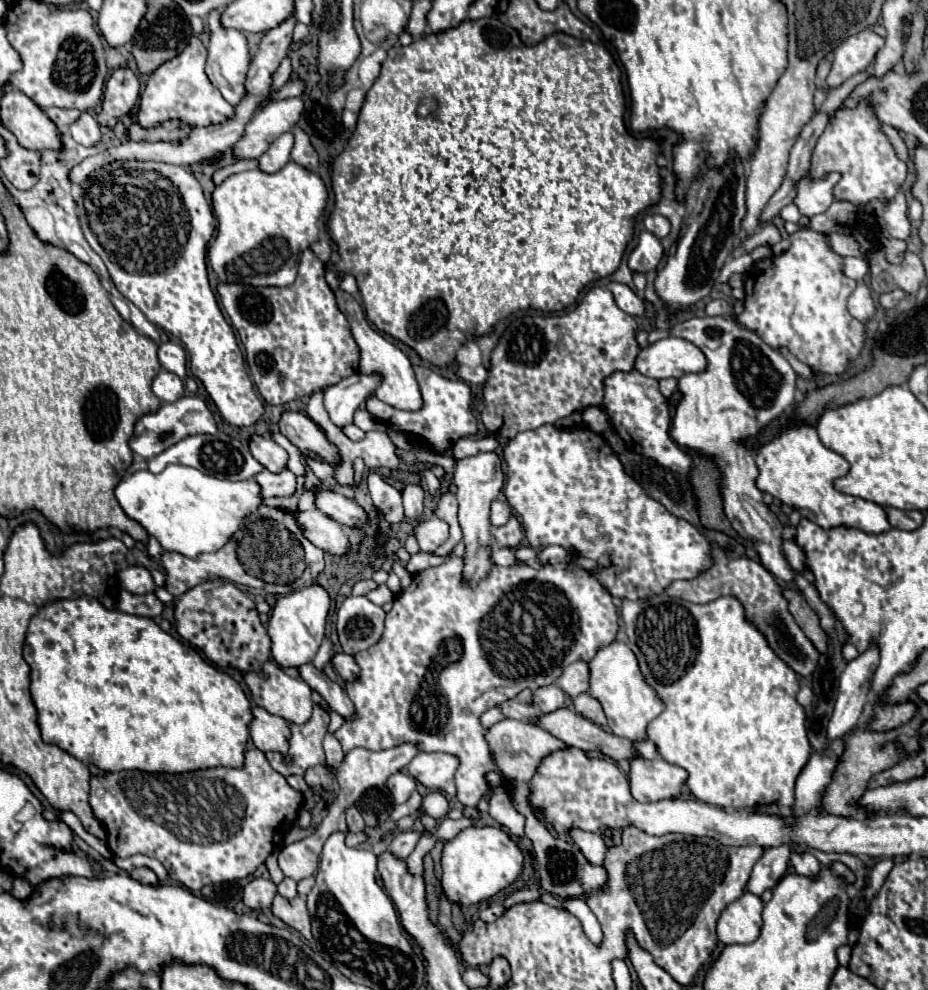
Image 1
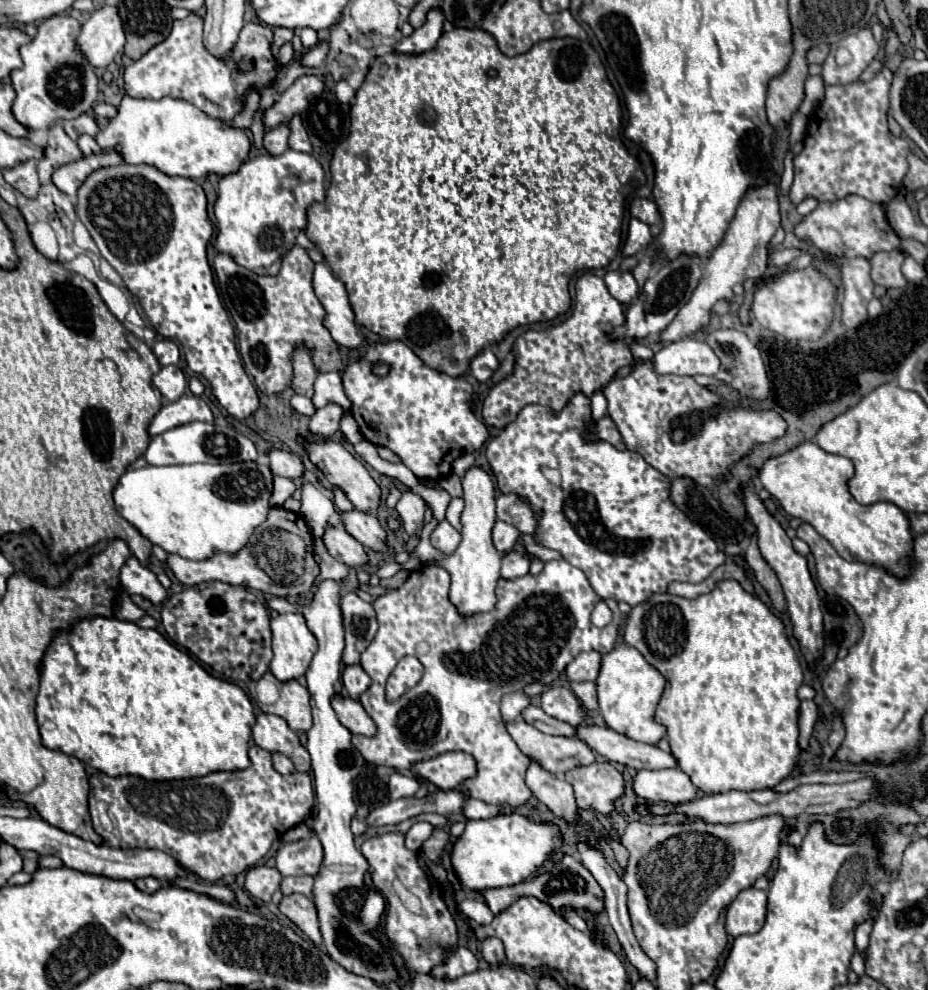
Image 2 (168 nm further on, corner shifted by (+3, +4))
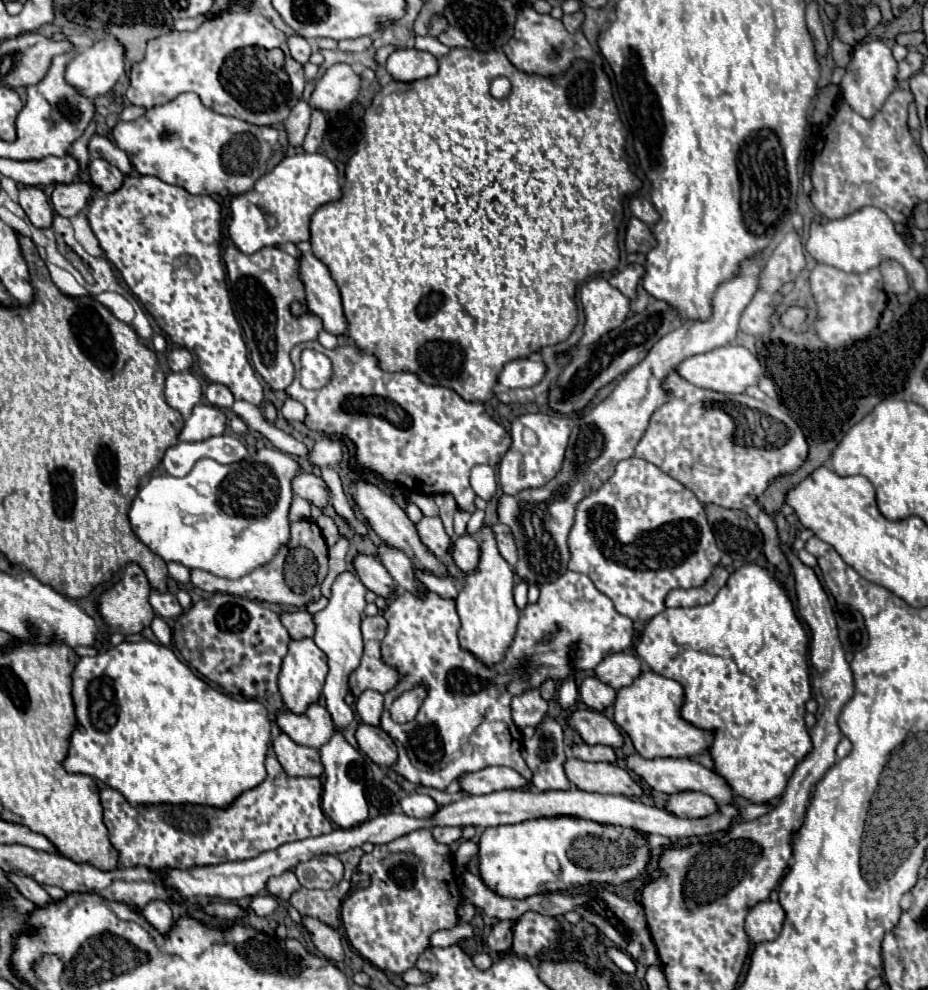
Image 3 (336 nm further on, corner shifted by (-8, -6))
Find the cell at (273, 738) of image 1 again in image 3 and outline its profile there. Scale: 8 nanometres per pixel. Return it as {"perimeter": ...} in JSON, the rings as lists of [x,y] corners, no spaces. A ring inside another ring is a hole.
{"perimeter":[[[284,732],[272,740],[272,748],[278,762],[290,776],[320,776],[324,772],[318,750],[296,744]]]}

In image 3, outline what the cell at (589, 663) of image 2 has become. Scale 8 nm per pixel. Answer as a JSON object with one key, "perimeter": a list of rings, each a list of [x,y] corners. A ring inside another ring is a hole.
{"perimeter":[[[618,652],[618,654],[610,654],[608,658],[604,658],[594,668],[594,674],[600,682],[612,686],[614,690],[620,690],[622,686],[630,686],[632,680],[640,674],[640,670],[642,670],[642,664],[636,656]]]}

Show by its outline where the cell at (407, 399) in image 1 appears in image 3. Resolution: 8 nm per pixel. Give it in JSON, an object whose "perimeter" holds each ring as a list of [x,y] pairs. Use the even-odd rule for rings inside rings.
{"perimeter":[[[310,252],[300,258],[300,278],[306,288],[308,308],[322,318],[324,330],[334,336],[344,336],[348,332],[348,322],[344,318],[340,290],[330,276],[330,270]]]}

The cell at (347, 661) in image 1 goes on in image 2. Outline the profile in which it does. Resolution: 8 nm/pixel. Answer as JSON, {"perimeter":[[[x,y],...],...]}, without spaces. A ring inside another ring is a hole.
{"perimeter":[[[345,666],[343,686],[347,688],[349,698],[357,700],[371,686],[371,678],[365,674],[365,670],[361,666]]]}

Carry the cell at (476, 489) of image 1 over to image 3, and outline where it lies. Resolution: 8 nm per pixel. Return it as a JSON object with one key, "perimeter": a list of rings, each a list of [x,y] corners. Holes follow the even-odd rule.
{"perimeter":[[[484,526],[478,538],[480,538],[480,562],[472,574],[464,576],[460,594],[456,598],[456,610],[462,620],[458,638],[462,648],[470,650],[484,664],[492,666],[504,658],[510,640],[514,638],[520,614],[512,598],[514,572],[508,566],[508,562],[500,558],[500,552],[496,550],[496,534],[492,534],[490,526]]]}

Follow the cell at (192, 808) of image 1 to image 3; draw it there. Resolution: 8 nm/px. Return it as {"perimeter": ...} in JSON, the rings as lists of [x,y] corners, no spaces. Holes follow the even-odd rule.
{"perimeter":[[[274,756],[266,758],[266,780],[242,792],[230,806],[214,808],[204,804],[144,804],[132,806],[114,788],[100,792],[104,824],[112,846],[118,850],[118,864],[124,868],[192,868],[212,866],[228,860],[248,860],[262,852],[276,850],[286,842],[328,834],[330,818],[322,812],[318,778],[288,776]]]}

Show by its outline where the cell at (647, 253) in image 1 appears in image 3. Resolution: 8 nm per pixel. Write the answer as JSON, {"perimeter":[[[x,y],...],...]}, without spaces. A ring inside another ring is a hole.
{"perimeter":[[[630,218],[626,230],[626,252],[648,254],[648,250],[652,250],[652,242],[656,242],[656,238],[652,238],[650,226],[638,218]]]}

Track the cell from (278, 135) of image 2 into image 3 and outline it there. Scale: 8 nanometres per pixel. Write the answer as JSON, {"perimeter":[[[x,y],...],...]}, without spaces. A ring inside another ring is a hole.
{"perimeter":[[[300,100],[300,102],[290,110],[290,116],[284,120],[290,146],[294,146],[294,148],[302,146],[304,136],[306,136],[306,130],[308,130],[308,124],[310,124],[310,112],[312,112],[312,108],[308,106],[308,102]]]}

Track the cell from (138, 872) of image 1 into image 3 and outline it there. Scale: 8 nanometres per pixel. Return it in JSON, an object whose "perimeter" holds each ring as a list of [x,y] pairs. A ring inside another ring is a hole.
{"perimeter":[[[152,900],[148,902],[148,906],[144,906],[144,918],[158,928],[162,934],[166,934],[174,922],[172,918],[172,910],[168,902],[160,902],[160,900]]]}

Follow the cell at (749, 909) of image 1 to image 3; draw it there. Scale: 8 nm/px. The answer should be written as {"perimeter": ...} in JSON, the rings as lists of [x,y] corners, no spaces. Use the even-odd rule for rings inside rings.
{"perimeter":[[[758,902],[746,916],[746,934],[752,942],[774,940],[784,924],[784,910],[778,902]]]}

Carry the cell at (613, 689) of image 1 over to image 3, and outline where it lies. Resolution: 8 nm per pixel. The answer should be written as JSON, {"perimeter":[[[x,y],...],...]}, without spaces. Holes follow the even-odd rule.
{"perimeter":[[[642,670],[638,678],[618,690],[614,702],[614,722],[630,736],[636,752],[644,758],[686,758],[706,752],[712,744],[712,732],[694,728],[680,718],[684,690],[676,680],[664,678],[652,670]]]}

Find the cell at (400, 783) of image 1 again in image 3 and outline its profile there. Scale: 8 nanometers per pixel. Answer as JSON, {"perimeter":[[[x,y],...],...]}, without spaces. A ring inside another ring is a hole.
{"perimeter":[[[410,792],[410,794],[406,794],[400,800],[400,808],[402,808],[404,814],[414,816],[414,818],[428,818],[428,816],[432,816],[438,810],[436,802],[424,792]]]}

